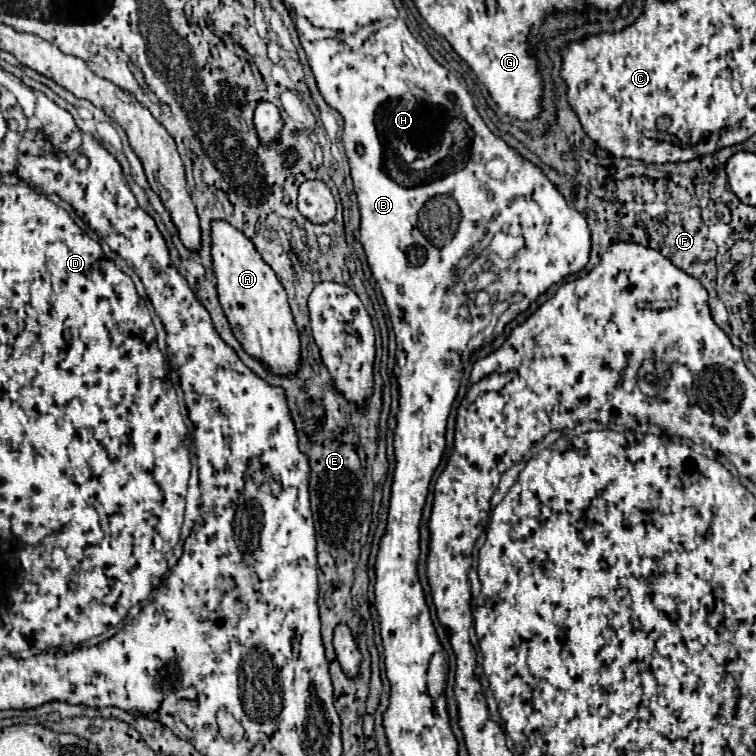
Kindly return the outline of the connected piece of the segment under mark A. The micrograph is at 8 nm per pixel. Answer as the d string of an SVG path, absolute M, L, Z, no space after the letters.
M211 224L211 238L219 302L229 320L233 336L241 342L243 350L263 362L269 372L281 378L295 376L301 368L301 344L291 308L287 304L287 294L279 278L255 252L251 240L247 240L239 230L231 228L231 224Z

